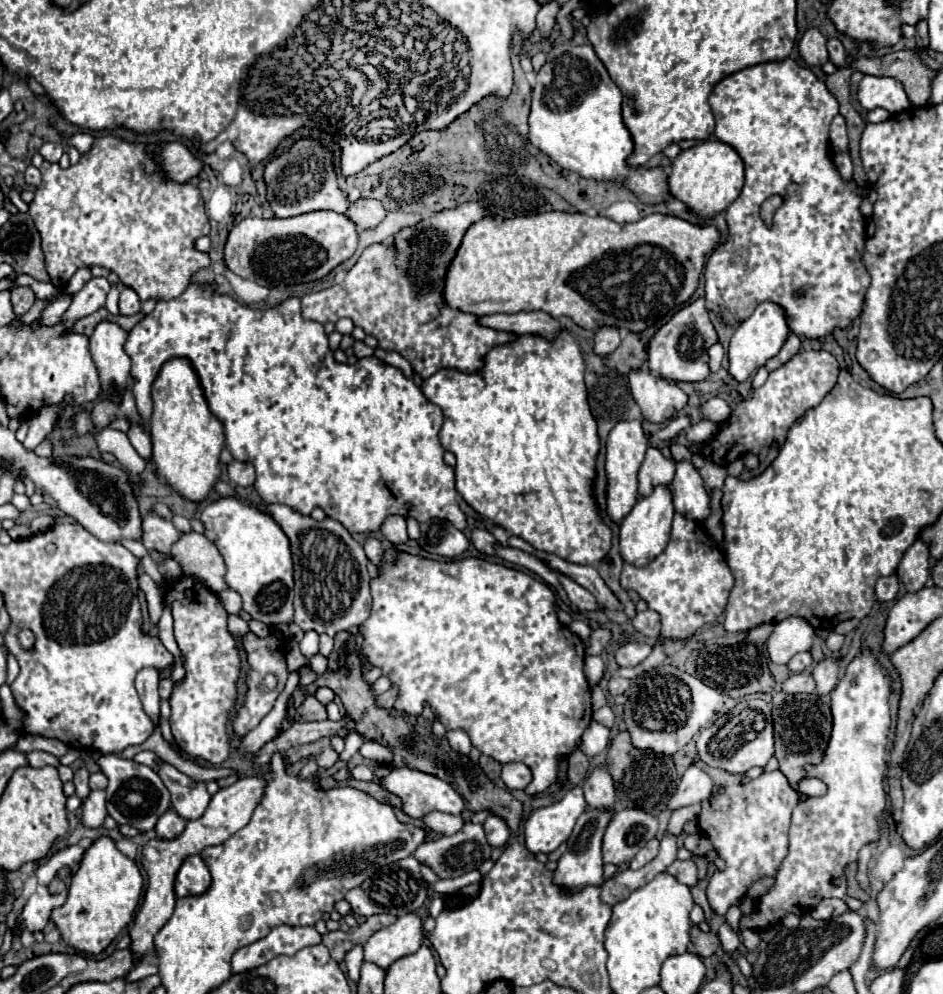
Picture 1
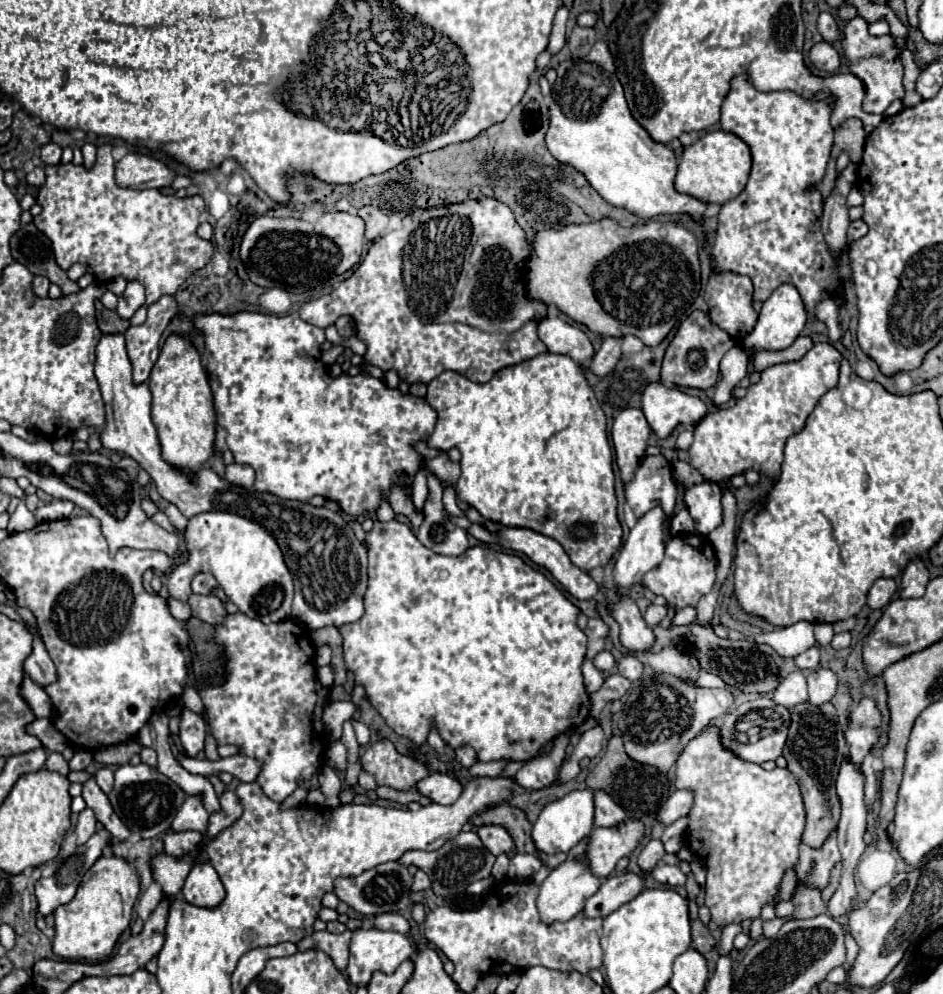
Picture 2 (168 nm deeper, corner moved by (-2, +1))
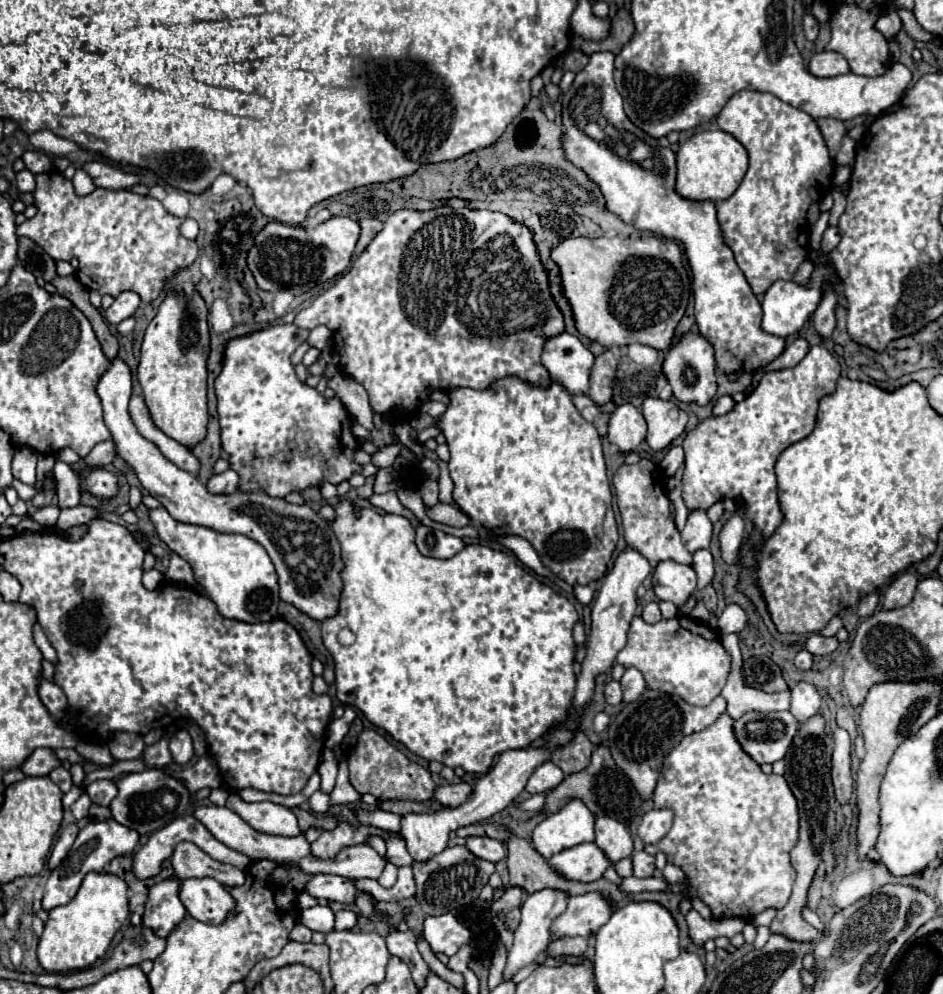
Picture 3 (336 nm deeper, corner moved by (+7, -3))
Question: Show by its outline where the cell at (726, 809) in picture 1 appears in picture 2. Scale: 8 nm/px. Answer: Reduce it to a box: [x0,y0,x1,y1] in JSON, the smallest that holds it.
[675,727,805,927]

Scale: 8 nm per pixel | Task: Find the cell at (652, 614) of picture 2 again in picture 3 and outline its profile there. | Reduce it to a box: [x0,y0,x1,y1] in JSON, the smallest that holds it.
[642,603,662,623]

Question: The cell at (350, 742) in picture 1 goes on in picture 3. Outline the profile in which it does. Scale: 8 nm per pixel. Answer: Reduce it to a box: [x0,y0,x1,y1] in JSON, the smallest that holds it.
[318,749,338,793]

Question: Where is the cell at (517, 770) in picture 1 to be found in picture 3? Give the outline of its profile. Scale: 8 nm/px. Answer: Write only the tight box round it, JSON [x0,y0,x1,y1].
[526,761,564,795]

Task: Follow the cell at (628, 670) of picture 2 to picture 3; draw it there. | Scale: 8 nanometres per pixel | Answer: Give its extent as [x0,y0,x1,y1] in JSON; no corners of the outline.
[620,667,646,703]

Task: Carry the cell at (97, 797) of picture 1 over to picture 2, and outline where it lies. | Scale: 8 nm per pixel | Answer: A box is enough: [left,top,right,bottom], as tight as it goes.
[75,809,97,845]

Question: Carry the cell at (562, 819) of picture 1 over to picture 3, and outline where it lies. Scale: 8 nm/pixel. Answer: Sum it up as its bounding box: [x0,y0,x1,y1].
[532,799,594,859]

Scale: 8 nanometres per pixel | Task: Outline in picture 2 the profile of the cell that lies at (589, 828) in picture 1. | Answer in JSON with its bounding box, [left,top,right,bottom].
[537,839,601,925]

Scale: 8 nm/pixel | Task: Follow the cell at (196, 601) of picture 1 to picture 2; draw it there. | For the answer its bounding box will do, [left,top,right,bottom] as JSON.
[179,709,207,757]

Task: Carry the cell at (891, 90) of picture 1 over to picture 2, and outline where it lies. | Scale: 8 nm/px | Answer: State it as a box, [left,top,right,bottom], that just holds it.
[841,17,905,113]

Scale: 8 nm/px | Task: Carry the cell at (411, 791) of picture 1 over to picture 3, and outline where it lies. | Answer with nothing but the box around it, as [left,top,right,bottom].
[434,783,472,807]

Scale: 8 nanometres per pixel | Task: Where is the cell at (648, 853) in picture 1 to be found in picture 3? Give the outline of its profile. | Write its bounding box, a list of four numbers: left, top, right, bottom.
[632,851,654,879]

